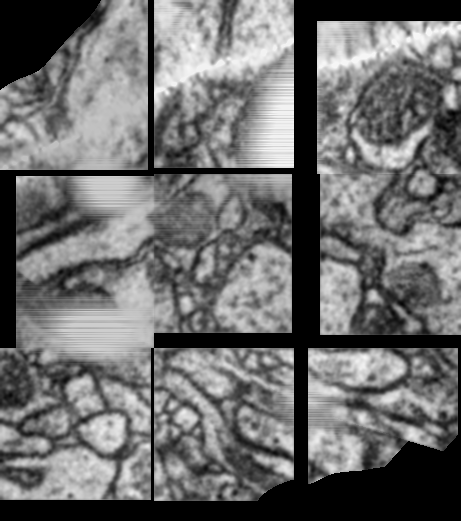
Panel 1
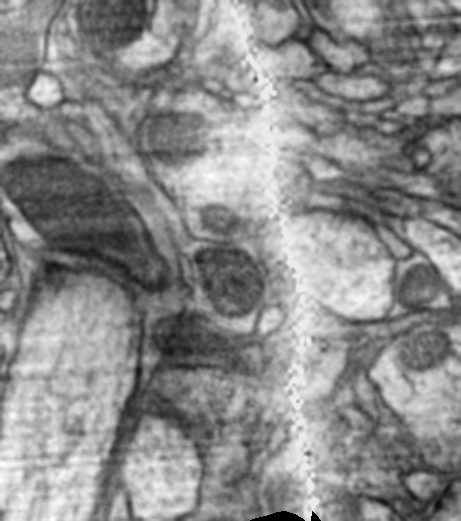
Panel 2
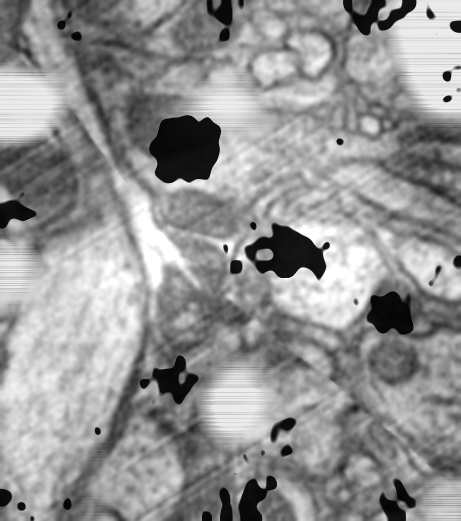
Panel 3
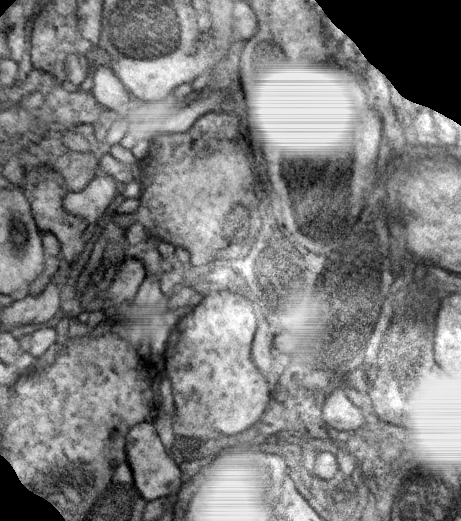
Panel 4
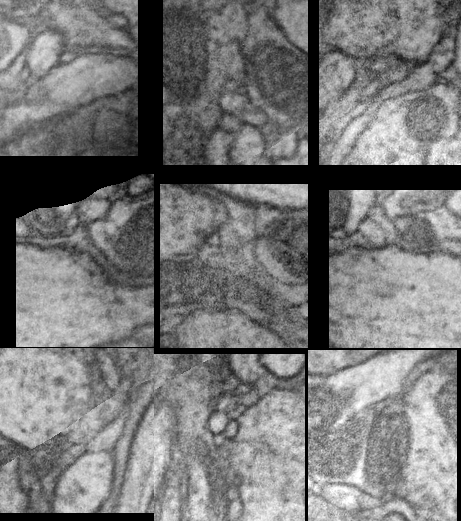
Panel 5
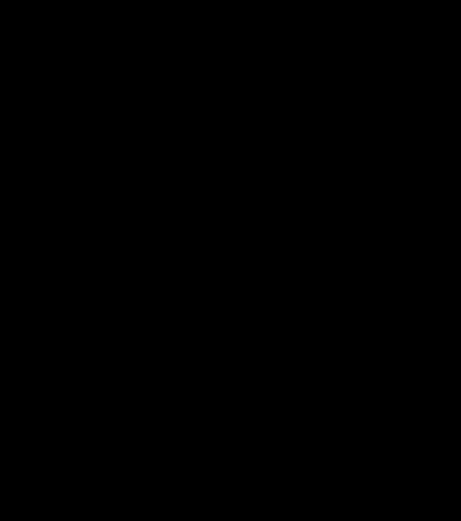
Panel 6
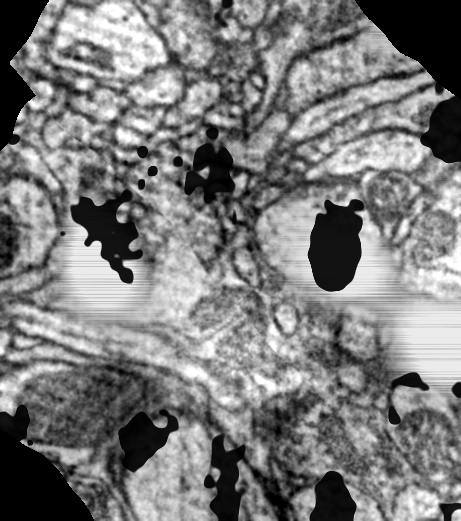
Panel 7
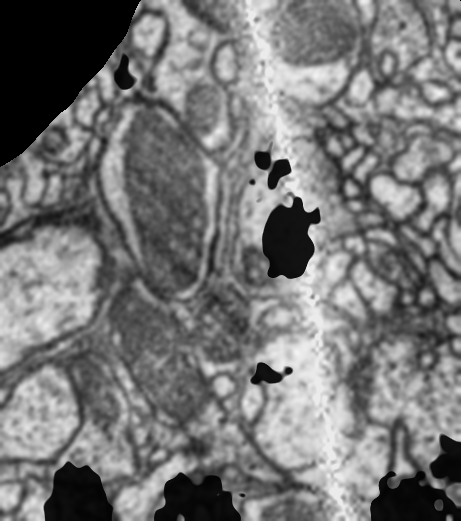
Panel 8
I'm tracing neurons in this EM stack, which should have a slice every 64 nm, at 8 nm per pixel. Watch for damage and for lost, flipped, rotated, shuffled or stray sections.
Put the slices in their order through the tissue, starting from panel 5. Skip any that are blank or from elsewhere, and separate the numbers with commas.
5, 3, 1, 7, 2, 8, 4

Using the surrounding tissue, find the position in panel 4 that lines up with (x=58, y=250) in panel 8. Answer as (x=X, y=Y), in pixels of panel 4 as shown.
(x=432, y=182)

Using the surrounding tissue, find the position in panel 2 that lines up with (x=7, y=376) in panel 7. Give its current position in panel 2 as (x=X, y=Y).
(x=31, y=124)

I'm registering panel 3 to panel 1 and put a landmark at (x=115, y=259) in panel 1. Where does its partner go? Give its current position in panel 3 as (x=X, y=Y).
(x=141, y=185)

